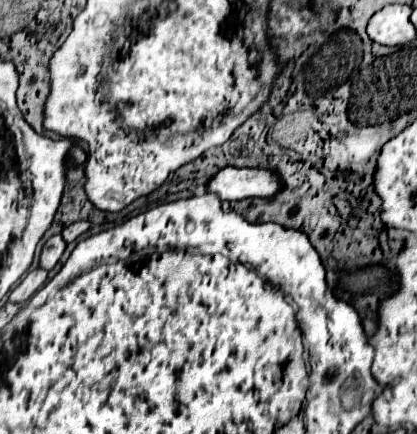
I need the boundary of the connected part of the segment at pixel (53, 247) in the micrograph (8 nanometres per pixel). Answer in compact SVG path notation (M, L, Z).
M60 235L50 237L50 239L44 243L44 247L42 247L42 253L40 253L40 267L46 269L46 271L54 269L54 265L60 261L64 249L66 249L66 241L64 241Z

